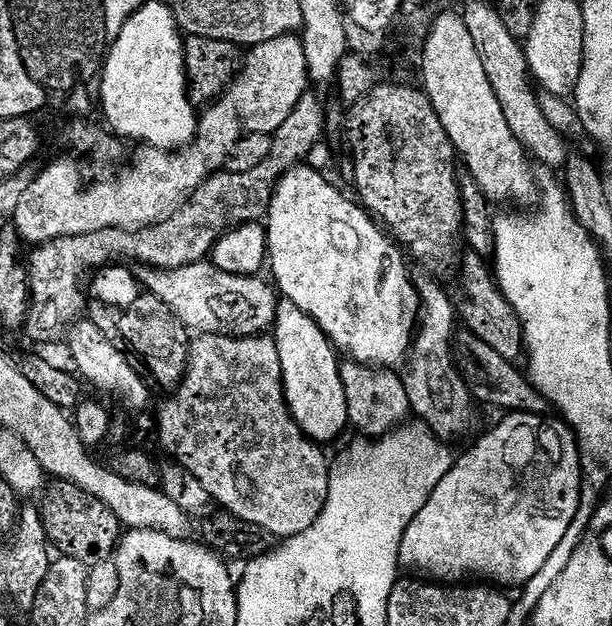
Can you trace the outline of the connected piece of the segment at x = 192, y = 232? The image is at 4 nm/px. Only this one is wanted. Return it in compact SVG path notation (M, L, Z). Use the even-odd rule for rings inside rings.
M308 94L301 98L301 102L297 102L297 106L293 110L293 114L289 114L289 118L285 118L285 122L280 128L273 133L273 139L271 141L271 156L265 158L265 162L261 162L261 166L256 166L253 170L248 172L228 172L226 170L222 172L216 172L214 176L210 176L203 185L201 185L197 191L194 192L191 197L185 202L185 206L181 206L181 210L177 210L167 220L162 220L160 224L155 224L152 228L136 228L134 230L128 230L125 228L106 228L100 232L90 232L84 236L62 236L56 240L48 240L47 243L38 245L34 249L35 252L30 253L29 256L29 283L31 286L31 295L33 297L33 307L30 309L30 319L33 321L28 323L25 328L25 332L28 332L35 340L40 340L41 343L47 344L50 340L61 341L66 337L74 327L76 323L81 319L85 312L85 281L96 270L114 265L116 262L131 262L127 260L136 260L136 265L146 266L149 268L165 268L167 270L177 270L183 266L193 266L194 264L202 264L212 255L215 249L215 244L227 233L241 227L243 224L253 224L262 221L266 217L267 211L271 208L271 199L275 193L275 187L279 185L279 180L284 176L290 168L298 168L306 161L309 150L313 150L313 146L317 146L323 139L323 127L327 124L327 116L323 113L323 104L318 100L314 94Z

